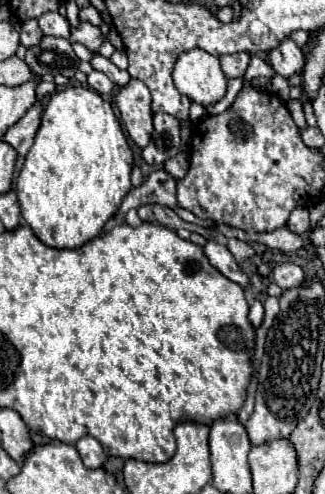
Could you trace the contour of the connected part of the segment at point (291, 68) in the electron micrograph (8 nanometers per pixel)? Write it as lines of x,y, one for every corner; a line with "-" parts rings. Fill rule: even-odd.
283,39
279,43
279,47
275,47
273,51
269,51
269,63
271,67
281,75
281,77
293,77
295,73
299,73
305,65
303,61
303,53
301,49
295,45
293,39

